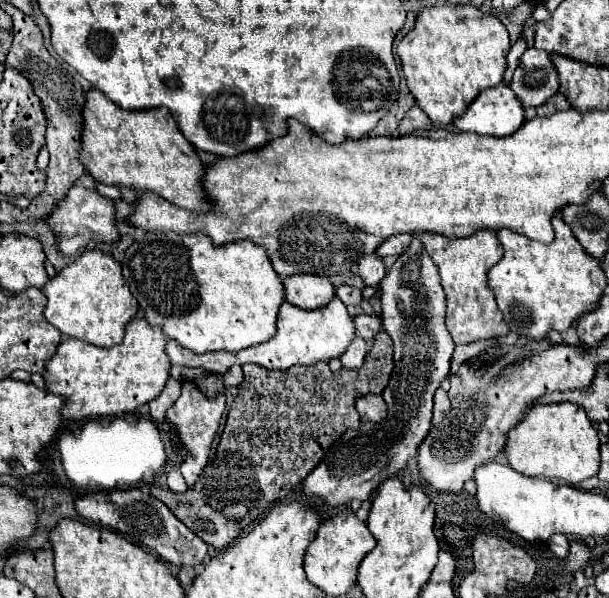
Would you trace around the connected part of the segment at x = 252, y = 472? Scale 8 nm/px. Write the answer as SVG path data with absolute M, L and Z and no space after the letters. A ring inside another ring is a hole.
M385 330L377 334L373 348L367 352L367 362L359 370L341 368L337 372L331 372L325 362L317 362L313 366L293 366L283 372L273 372L257 364L245 364L245 380L231 404L215 458L205 466L195 486L183 494L155 486L151 486L149 492L157 500L161 500L201 540L215 548L229 546L243 530L259 522L271 504L281 500L281 496L285 498L319 464L319 460L335 440L339 440L347 430L359 428L361 422L355 410L355 400L365 394L383 394L385 386L389 384L391 370L393 342Z

